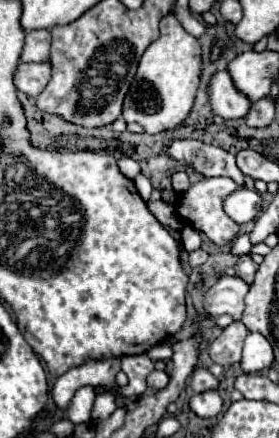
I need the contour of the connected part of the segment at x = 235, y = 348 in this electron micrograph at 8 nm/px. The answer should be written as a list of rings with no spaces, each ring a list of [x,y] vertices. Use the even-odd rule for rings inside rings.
[[[233,321],[229,327],[225,327],[221,331],[221,335],[211,343],[209,347],[209,355],[215,363],[219,363],[221,367],[229,367],[233,363],[237,363],[241,359],[241,347],[243,341],[247,337],[247,329],[245,325],[241,325],[239,321]]]

